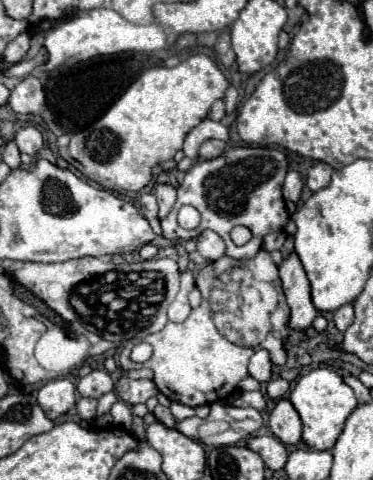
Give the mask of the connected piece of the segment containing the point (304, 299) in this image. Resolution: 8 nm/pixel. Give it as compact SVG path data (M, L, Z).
M294 252L280 264L280 280L282 280L284 294L286 294L286 302L290 306L288 328L290 330L310 328L318 312L310 298L310 282Z

